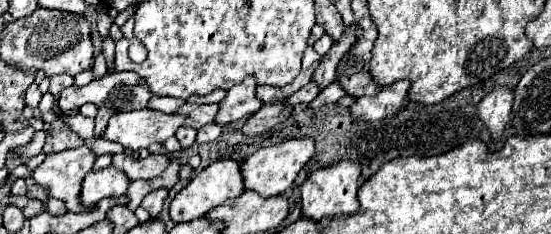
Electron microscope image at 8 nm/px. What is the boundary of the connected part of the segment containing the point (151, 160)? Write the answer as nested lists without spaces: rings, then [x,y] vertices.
[[[159,151],[149,153],[145,159],[133,159],[127,153],[113,155],[113,167],[125,171],[125,175],[131,181],[155,179],[155,177],[159,177],[167,169],[167,165],[169,165],[169,159],[163,153],[159,153]]]

